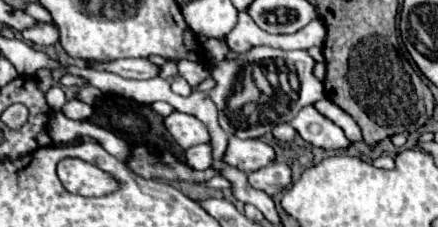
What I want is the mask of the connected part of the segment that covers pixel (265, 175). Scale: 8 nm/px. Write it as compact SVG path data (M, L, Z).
M274 161L274 163L250 173L248 179L254 189L262 189L268 195L276 195L276 193L284 191L288 187L288 183L292 181L292 169L288 163Z

